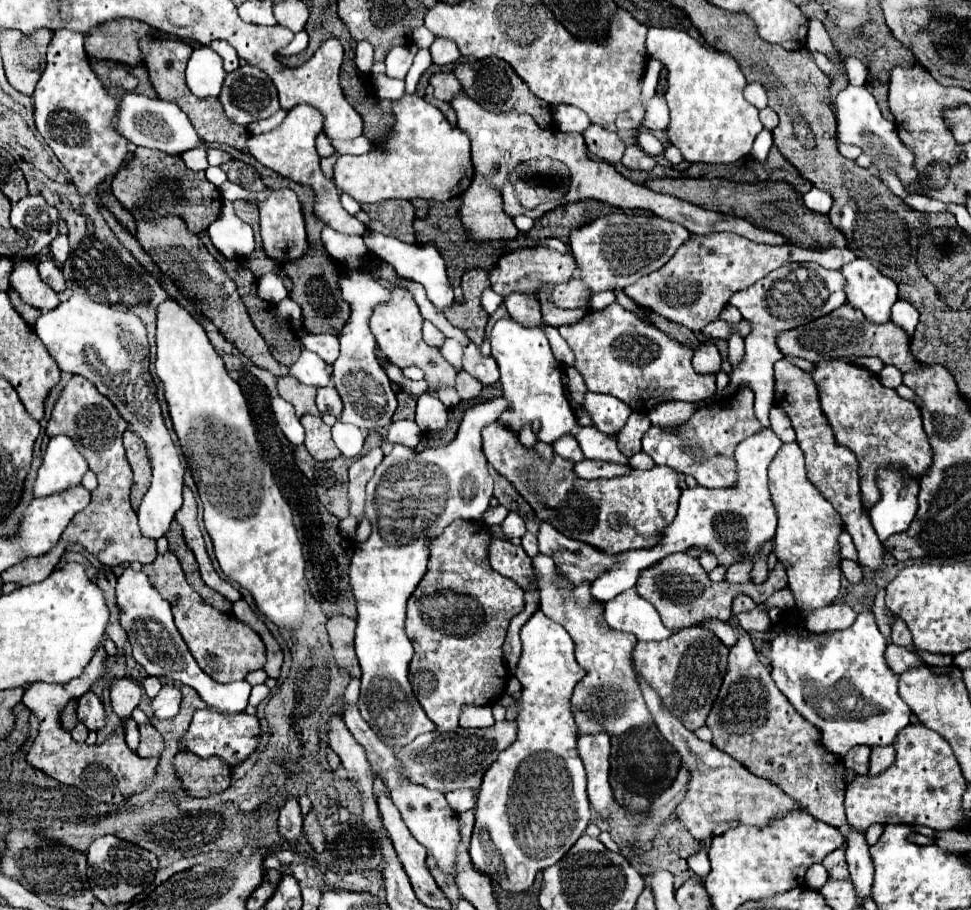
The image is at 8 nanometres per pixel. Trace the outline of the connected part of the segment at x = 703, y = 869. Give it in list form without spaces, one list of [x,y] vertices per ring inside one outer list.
[[[703,848],[701,852],[693,854],[687,858],[689,862],[689,868],[699,876],[699,878],[705,878],[709,874],[709,856],[707,856],[707,850]]]

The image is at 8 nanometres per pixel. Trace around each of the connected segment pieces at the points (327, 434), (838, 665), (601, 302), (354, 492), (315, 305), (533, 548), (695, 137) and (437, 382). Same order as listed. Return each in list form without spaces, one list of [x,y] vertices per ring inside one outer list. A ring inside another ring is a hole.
[[[305,414],[301,418],[301,424],[305,428],[305,446],[315,460],[331,460],[341,454],[339,448],[333,444],[331,426],[327,426],[321,416]]]
[[[875,594],[863,596],[861,600],[863,612],[847,630],[833,632],[833,634],[813,634],[809,640],[799,640],[796,635],[792,635],[791,629],[801,628],[801,626],[794,622],[795,617],[790,619],[789,614],[786,614],[785,622],[781,619],[777,624],[783,633],[779,633],[777,638],[771,640],[771,646],[765,654],[771,660],[771,674],[777,688],[787,696],[791,706],[821,732],[823,748],[827,748],[827,752],[833,752],[841,758],[849,748],[857,744],[867,744],[867,746],[893,744],[895,736],[909,724],[909,718],[911,718],[909,706],[901,700],[897,692],[899,676],[887,666],[887,660],[885,660],[887,640],[879,632],[879,626],[873,614],[873,608],[875,608],[873,600],[875,600]]]
[[[599,292],[599,294],[593,294],[593,296],[591,296],[589,308],[591,308],[591,310],[603,310],[603,308],[607,308],[611,302],[615,302],[615,294],[613,294],[613,292]]]
[[[373,448],[359,460],[355,460],[349,468],[349,504],[351,504],[351,516],[363,514],[363,498],[365,498],[365,484],[373,476],[375,468],[383,460],[383,450]]]
[[[255,164],[255,170],[261,174],[261,180],[265,186],[269,188],[283,188],[283,186],[289,186],[291,190],[295,190],[299,196],[301,196],[301,204],[303,204],[303,214],[305,214],[305,224],[307,224],[307,242],[309,242],[309,248],[307,252],[303,254],[303,258],[295,260],[295,262],[287,262],[283,264],[283,272],[293,280],[293,290],[291,290],[291,298],[301,306],[303,310],[303,324],[309,332],[313,334],[321,334],[321,332],[331,332],[331,334],[341,334],[341,328],[345,326],[349,314],[351,314],[351,306],[341,298],[341,290],[339,290],[339,278],[341,278],[341,272],[343,272],[343,266],[333,260],[327,250],[323,248],[323,242],[321,242],[321,230],[325,228],[325,222],[319,220],[315,214],[313,214],[313,204],[315,204],[315,192],[309,188],[309,186],[303,186],[299,182],[293,182],[293,180],[287,180],[283,176],[279,176],[277,172],[265,168],[263,164]]]
[[[529,532],[521,538],[521,546],[523,546],[523,550],[527,552],[527,556],[537,556],[537,554],[539,554],[539,548],[537,548],[537,538],[535,538],[533,534],[529,534]]]
[[[651,26],[645,48],[649,58],[659,60],[667,68],[665,100],[671,110],[667,134],[683,158],[687,162],[733,164],[747,156],[763,124],[759,110],[743,96],[747,82],[737,62],[727,54],[699,44],[687,32],[669,26]]]
[[[393,288],[393,298],[387,304],[379,304],[371,316],[371,332],[377,338],[379,350],[385,354],[387,362],[395,364],[397,368],[417,366],[425,372],[425,382],[429,384],[429,392],[437,392],[439,386],[455,386],[455,368],[445,362],[439,348],[433,348],[423,342],[421,338],[421,324],[423,318],[419,314],[419,306],[415,304],[413,296],[403,288]]]

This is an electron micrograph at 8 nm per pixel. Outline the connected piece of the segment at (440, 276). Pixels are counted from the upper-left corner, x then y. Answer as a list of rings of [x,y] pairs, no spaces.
[[[389,236],[389,246],[385,246],[385,252],[371,252],[371,254],[375,254],[377,258],[383,258],[389,264],[393,264],[393,268],[397,270],[399,276],[411,278],[411,280],[423,284],[423,288],[427,292],[427,298],[433,302],[433,306],[439,312],[445,312],[453,304],[453,289],[448,280],[446,265],[435,246],[431,246],[431,244],[429,246],[405,244],[405,242],[397,240],[397,238]]]

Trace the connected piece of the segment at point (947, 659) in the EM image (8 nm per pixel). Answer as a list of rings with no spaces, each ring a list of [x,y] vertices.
[[[917,652],[923,662],[927,666],[951,666],[953,664],[953,658],[951,656],[937,656],[937,654],[931,654],[931,652]]]

